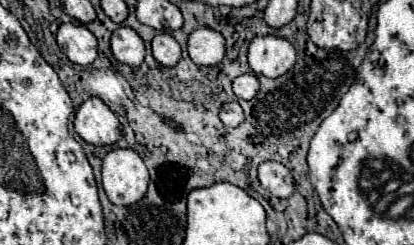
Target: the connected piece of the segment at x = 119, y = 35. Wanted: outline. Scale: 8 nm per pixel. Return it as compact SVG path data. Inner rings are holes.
M120 26L118 30L114 30L110 46L112 46L114 58L122 64L136 68L144 62L144 54L146 54L144 40L128 26Z

